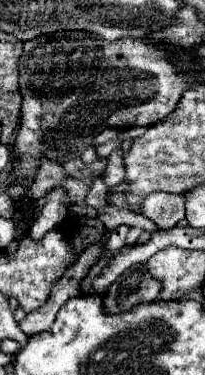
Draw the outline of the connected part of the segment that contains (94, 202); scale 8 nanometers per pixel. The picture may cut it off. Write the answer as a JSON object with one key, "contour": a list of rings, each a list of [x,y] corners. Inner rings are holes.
{"contour":[[[102,177],[95,179],[89,193],[87,194],[86,203],[89,207],[94,209],[100,209],[102,206],[107,204],[108,188],[104,183]]]}

